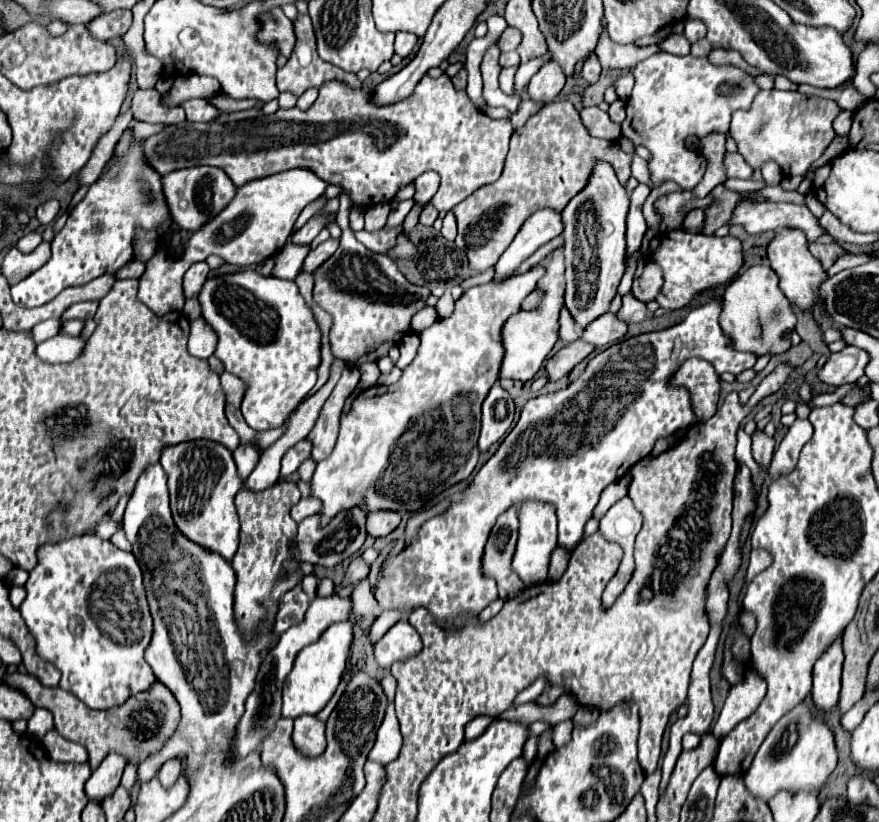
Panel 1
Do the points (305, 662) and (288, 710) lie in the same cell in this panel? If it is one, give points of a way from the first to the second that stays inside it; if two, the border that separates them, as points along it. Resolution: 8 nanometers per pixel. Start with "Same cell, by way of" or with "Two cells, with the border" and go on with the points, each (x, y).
Same cell, by way of (292, 703)

